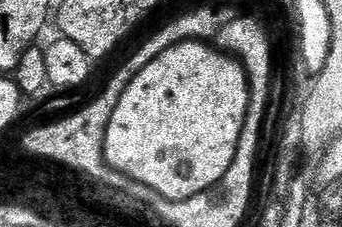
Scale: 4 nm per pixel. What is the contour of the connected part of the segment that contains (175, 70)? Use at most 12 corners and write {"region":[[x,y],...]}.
{"region":[[171,46],[113,106],[105,162],[165,201],[231,169],[241,60]]}

